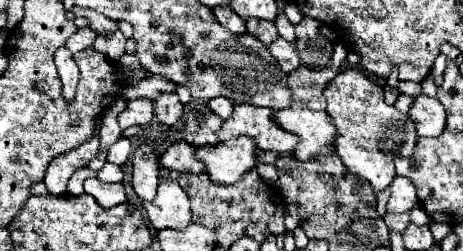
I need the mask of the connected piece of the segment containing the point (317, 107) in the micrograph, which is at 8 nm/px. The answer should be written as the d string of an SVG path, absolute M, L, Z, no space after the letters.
M335 43L335 51L333 51L333 63L329 67L323 67L323 69L313 69L313 67L307 67L307 65L301 65L295 73L289 73L289 83L287 87L291 87L291 93L295 95L295 103L291 103L289 109L283 109L283 111L277 111L275 113L275 121L287 129L287 131L293 131L301 137L301 143L299 143L299 149L293 151L295 159L299 161L311 161L323 153L333 153L335 151L335 137L337 137L337 129L335 125L331 123L331 117L329 113L325 111L327 107L327 101L325 101L325 95L323 95L323 89L325 85L339 73L339 67L341 67L341 61L345 61L349 49L343 47L343 43Z

